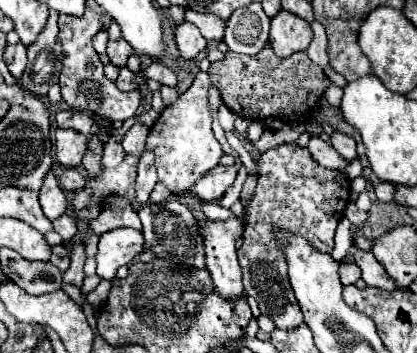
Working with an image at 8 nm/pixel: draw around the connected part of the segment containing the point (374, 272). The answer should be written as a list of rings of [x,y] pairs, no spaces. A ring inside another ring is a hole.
[[[355,252],[355,264],[361,268],[363,272],[363,280],[367,286],[375,286],[375,288],[383,288],[383,290],[401,290],[395,288],[395,284],[391,284],[391,278],[387,276],[387,272],[383,272],[383,266],[375,260],[375,256],[371,252]]]

